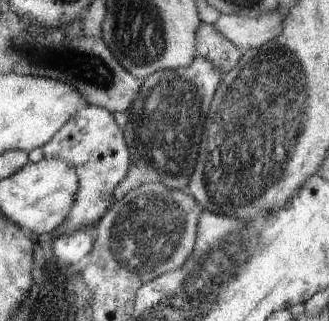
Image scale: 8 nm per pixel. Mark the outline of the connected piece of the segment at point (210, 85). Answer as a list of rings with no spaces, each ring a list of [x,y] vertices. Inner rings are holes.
[[[198,55],[187,68],[161,70],[142,81],[141,90],[127,112],[128,121],[122,130],[131,164],[127,176],[114,190],[115,199],[123,198],[131,189],[145,183],[163,183],[175,190],[183,190],[187,186],[197,162],[209,102],[222,77],[222,71],[207,58]]]

